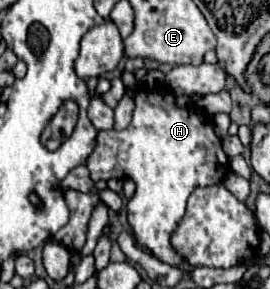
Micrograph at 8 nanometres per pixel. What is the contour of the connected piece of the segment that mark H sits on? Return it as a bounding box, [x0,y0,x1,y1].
[87,87,229,265]

